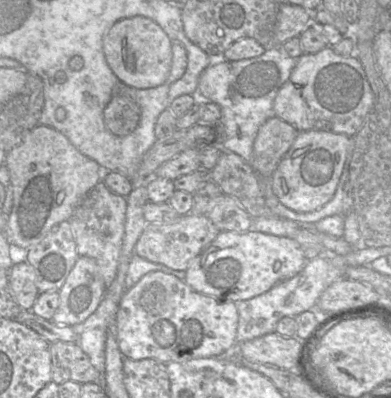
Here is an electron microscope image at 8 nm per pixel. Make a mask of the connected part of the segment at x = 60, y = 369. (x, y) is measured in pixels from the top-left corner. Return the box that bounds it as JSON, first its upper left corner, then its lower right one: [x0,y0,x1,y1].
[50,341,103,382]

